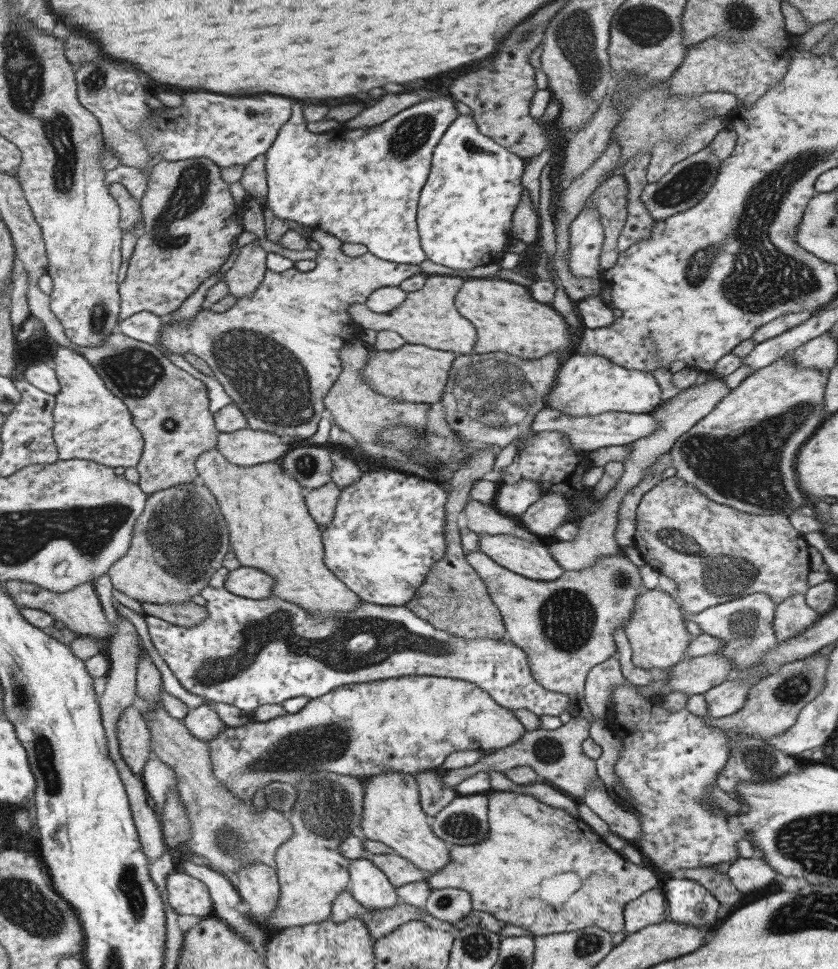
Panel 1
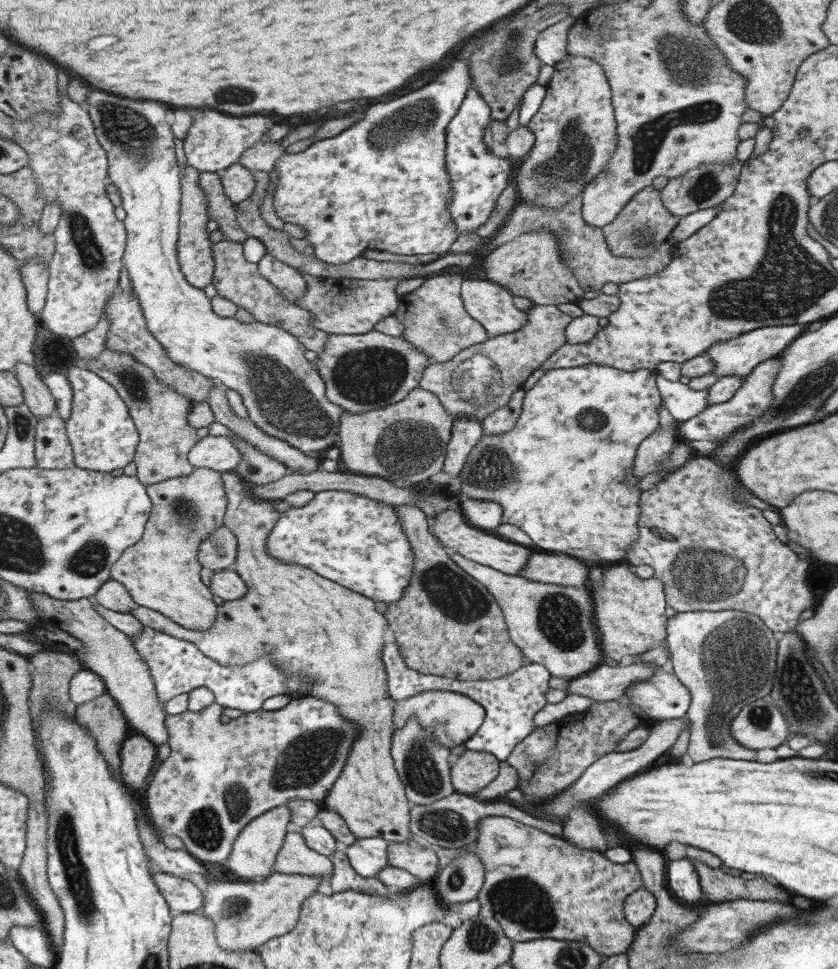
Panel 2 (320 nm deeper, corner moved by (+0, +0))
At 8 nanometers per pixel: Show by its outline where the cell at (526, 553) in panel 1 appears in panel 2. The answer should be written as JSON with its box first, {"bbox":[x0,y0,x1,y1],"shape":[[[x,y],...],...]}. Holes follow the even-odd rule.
{"bbox":[428,509,531,575],"shape":[[[445,509],[438,513],[435,512],[435,516],[428,523],[428,531],[433,534],[433,537],[441,543],[446,551],[453,551],[471,562],[483,564],[507,575],[517,575],[531,556],[529,547],[511,543],[493,533],[469,525],[459,510]]]}

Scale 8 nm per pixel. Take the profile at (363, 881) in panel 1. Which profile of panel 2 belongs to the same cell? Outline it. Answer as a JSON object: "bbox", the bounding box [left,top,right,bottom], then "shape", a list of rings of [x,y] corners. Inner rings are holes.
{"bbox":[342,837,389,878],"shape":[[[356,837],[342,849],[348,863],[361,878],[376,877],[386,864],[386,846],[389,842],[379,837]]]}

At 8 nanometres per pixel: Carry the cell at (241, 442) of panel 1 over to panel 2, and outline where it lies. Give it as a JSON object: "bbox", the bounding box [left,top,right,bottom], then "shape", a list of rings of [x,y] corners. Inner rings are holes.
{"bbox":[186,435,240,473],"shape":[[[206,435],[197,439],[186,459],[194,468],[210,468],[221,473],[233,471],[240,461],[240,452],[229,437]]]}

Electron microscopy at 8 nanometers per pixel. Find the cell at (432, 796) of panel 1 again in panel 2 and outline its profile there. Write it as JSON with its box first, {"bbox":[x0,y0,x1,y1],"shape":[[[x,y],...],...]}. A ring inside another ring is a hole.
{"bbox":[390,715,454,804],"shape":[[[411,715],[390,736],[390,756],[409,804],[433,804],[454,792],[450,784],[449,749],[437,744],[434,736]]]}

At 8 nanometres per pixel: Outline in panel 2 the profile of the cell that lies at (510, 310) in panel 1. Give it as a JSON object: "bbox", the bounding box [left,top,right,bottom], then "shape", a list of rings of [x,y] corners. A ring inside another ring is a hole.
{"bbox":[460,280,525,338],"shape":[[[463,280],[460,300],[465,312],[487,332],[488,338],[511,334],[525,326],[525,311],[513,307],[513,295],[491,281]]]}

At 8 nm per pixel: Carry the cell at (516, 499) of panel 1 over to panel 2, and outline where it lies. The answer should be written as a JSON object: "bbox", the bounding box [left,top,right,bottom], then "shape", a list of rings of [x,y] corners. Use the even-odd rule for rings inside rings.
{"bbox":[459,499,501,531],"shape":[[[461,499],[459,511],[469,525],[487,531],[499,526],[501,522],[501,507],[490,500]]]}

